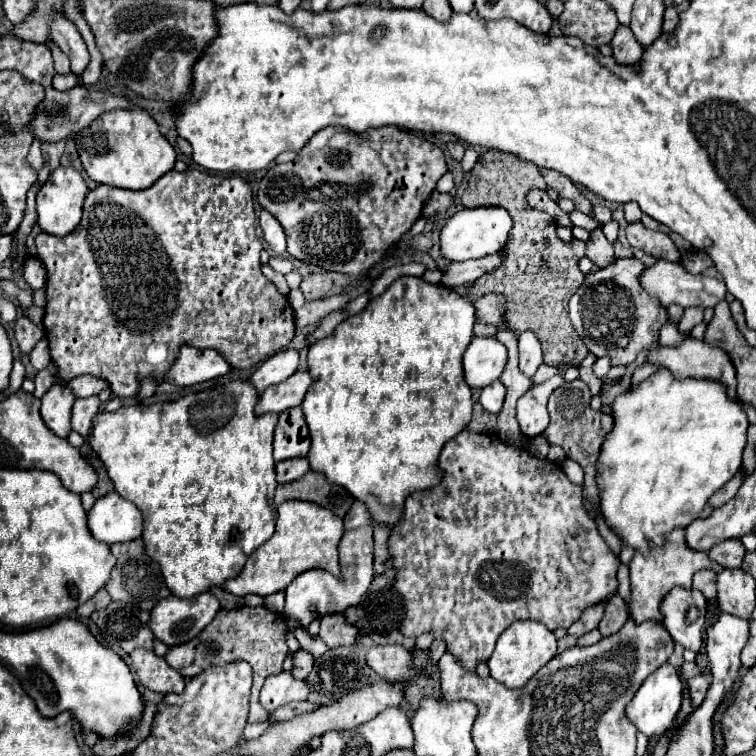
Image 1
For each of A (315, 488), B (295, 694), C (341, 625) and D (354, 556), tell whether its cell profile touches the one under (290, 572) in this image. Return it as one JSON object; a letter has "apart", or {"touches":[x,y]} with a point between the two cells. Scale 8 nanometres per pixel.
{"A":{"touches":[313,503]},"B":"apart","C":"apart","D":{"touches":[323,569]}}

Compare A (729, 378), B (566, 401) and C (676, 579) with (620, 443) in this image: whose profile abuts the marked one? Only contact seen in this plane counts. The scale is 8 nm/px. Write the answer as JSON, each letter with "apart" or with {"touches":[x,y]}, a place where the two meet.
{"A":{"touches":[701,379]},"B":{"touches":[596,467]},"C":{"touches":[658,545]}}

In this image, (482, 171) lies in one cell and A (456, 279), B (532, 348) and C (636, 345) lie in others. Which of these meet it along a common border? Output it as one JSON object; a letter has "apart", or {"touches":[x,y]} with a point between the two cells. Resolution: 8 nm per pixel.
{"A":{"touches":[494,269]},"B":{"touches":[539,341]},"C":{"touches":[574,327]}}

